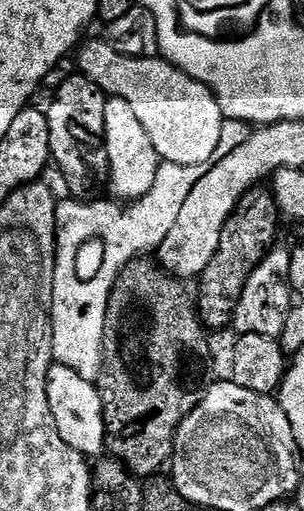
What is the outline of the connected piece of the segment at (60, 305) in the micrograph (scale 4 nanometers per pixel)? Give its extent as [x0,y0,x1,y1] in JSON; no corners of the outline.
[51,161,207,383]

